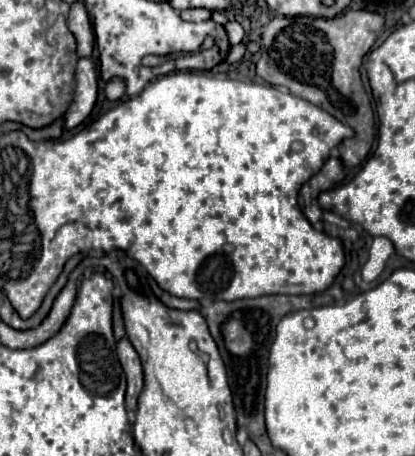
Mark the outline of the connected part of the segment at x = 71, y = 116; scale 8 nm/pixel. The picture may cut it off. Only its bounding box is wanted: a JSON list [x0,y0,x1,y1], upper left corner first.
[64,59,98,130]

